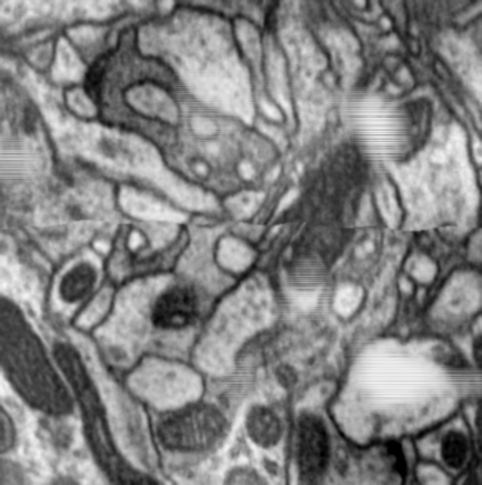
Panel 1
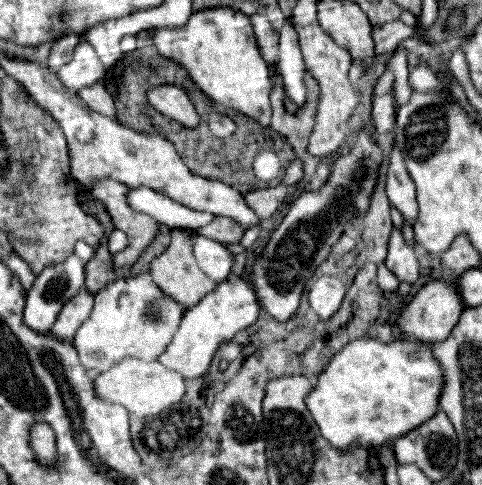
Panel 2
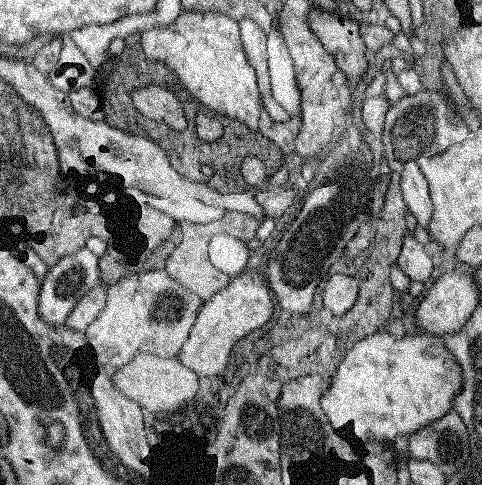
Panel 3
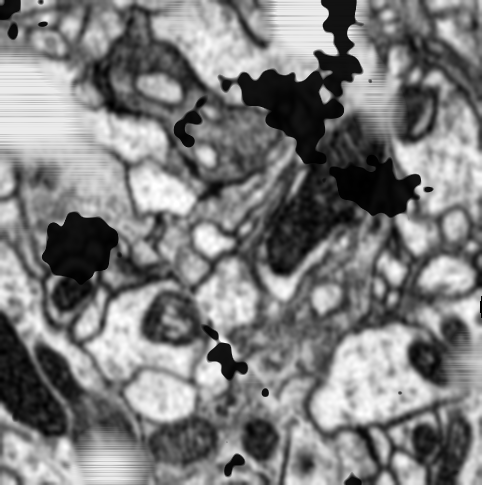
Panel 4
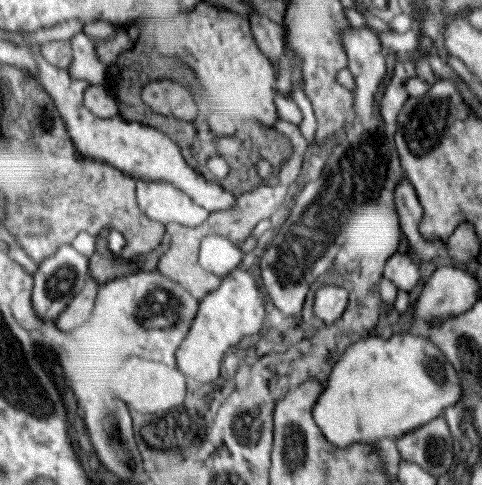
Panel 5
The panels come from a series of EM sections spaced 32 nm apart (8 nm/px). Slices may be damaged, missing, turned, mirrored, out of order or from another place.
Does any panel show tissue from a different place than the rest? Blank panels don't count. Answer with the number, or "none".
none

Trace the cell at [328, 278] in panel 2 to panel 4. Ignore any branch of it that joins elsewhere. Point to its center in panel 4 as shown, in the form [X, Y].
[326, 298]

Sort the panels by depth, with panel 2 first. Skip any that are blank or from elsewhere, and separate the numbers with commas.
2, 3, 1, 5, 4

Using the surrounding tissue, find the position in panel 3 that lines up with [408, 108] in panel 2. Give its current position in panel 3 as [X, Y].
[395, 112]

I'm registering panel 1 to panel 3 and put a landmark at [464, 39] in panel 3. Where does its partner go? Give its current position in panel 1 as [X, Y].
[459, 37]

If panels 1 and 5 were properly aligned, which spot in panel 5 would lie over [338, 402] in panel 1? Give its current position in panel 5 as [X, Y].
[320, 404]

